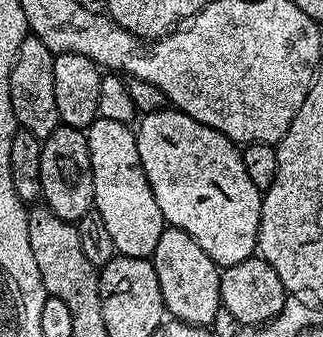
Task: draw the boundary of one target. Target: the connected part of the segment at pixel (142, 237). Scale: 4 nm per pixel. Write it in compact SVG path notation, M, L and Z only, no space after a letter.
M97 117L87 128L91 152L91 176L93 177L93 209L103 216L103 225L120 256L152 259L155 244L163 236L166 220L155 204L155 192L143 172L143 160L139 160L137 135L132 125L119 120Z

